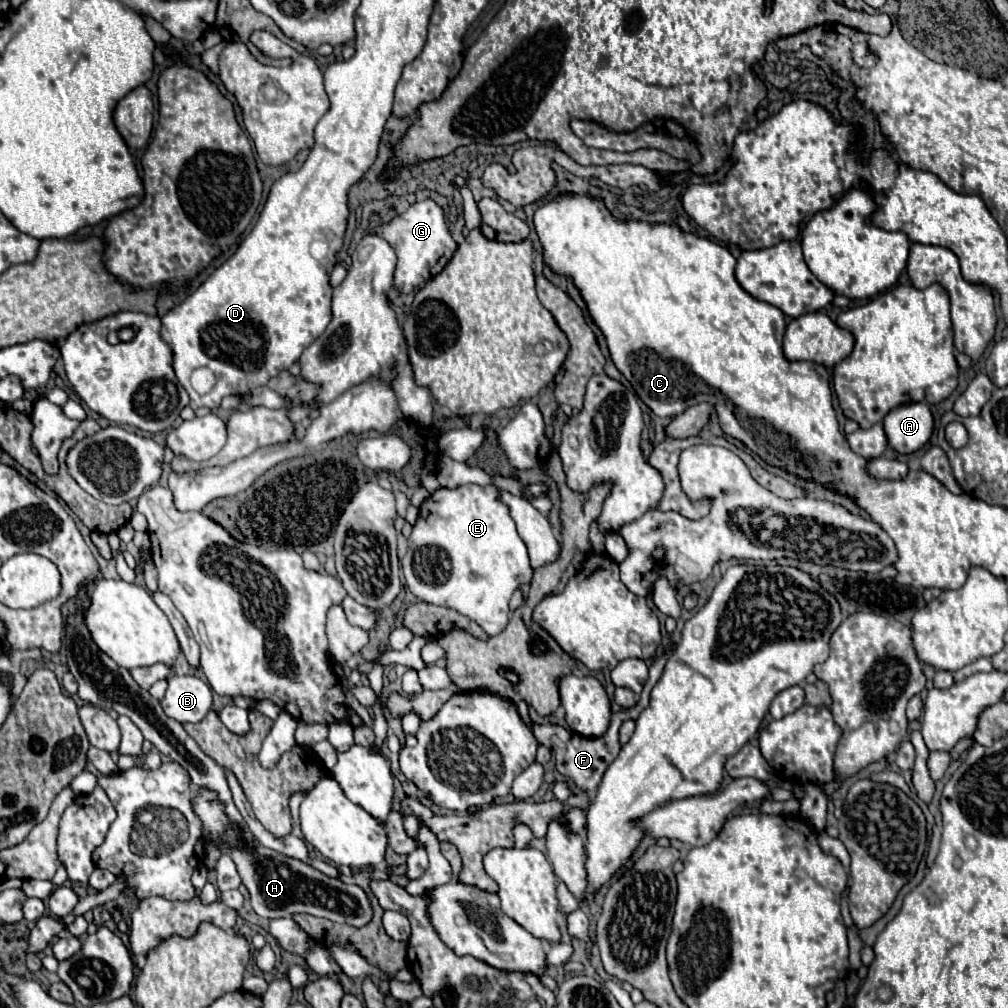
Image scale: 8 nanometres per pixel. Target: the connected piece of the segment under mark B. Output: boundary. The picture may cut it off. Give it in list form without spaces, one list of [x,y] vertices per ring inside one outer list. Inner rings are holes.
[[[174,674],[168,676],[168,688],[160,704],[166,716],[180,724],[200,722],[212,706],[212,692],[210,686],[204,684],[198,676]]]

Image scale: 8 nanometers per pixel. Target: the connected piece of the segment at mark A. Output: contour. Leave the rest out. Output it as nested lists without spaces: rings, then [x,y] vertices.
[[[910,402],[890,410],[884,418],[884,432],[888,444],[898,454],[912,454],[920,450],[932,436],[934,418],[926,402]]]

